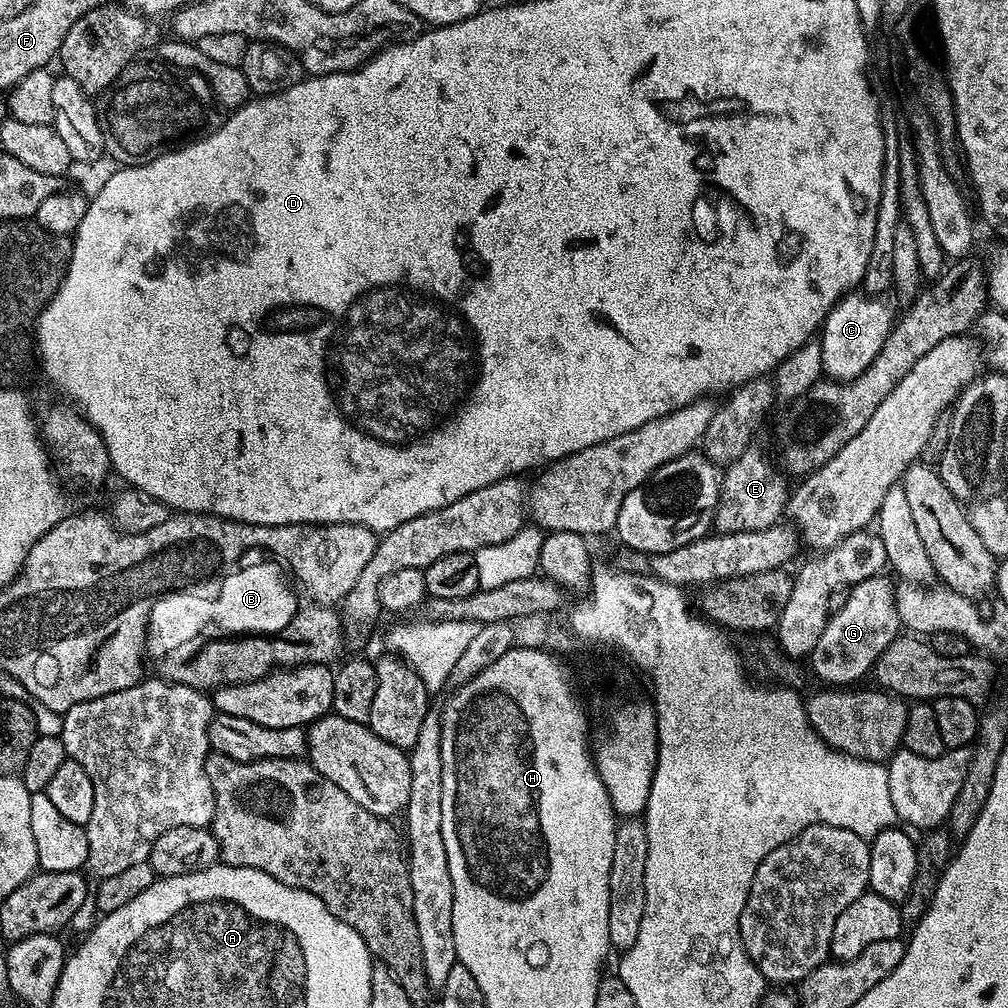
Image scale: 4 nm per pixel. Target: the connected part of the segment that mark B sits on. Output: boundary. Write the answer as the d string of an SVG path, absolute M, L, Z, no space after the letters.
M265 560L258 566L236 568L229 571L222 582L209 588L209 583L201 583L198 587L182 588L178 591L168 592L157 597L152 603L151 612L148 615L147 642L145 651L149 657L154 655L154 622L164 622L160 628L162 640L172 640L178 634L178 644L187 647L190 642L196 640L219 639L225 635L276 635L281 632L293 620L293 616L300 609L293 590L288 586L283 567L274 560Z

